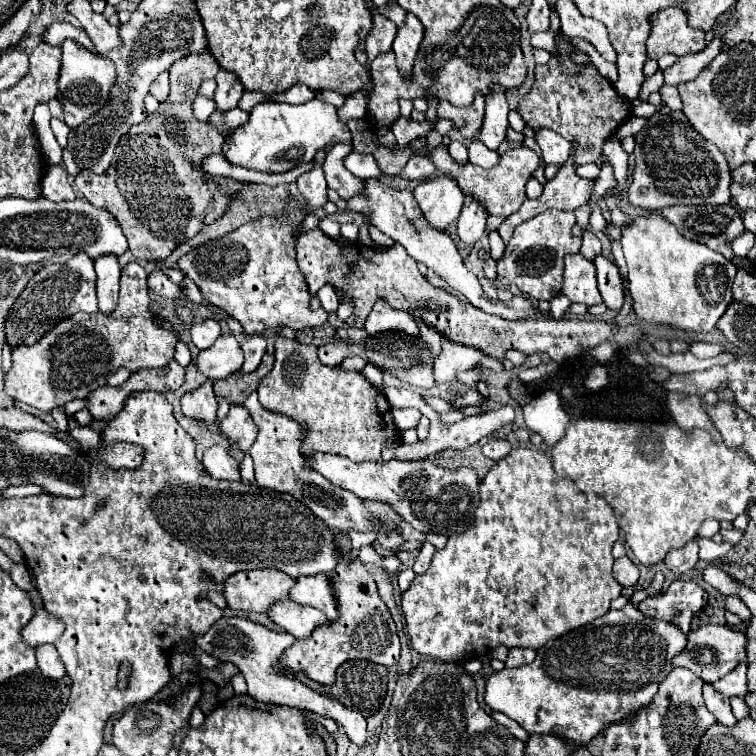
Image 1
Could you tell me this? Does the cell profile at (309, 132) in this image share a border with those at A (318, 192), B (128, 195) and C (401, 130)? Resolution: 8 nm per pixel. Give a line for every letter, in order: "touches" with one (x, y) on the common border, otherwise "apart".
A: touches (318, 152)
B: touches (222, 143)
C: apart

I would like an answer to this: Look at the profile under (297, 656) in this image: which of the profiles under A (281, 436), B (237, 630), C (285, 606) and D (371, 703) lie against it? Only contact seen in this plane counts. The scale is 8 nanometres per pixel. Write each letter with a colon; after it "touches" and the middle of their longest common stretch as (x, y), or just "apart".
A: touches (339, 531)
B: touches (283, 656)
C: touches (312, 631)
D: touches (349, 660)

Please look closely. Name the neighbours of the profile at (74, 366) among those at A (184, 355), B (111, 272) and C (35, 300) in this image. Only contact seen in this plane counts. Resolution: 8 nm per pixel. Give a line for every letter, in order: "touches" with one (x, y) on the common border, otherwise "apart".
A: touches (174, 349)
B: touches (117, 296)
C: touches (55, 325)

